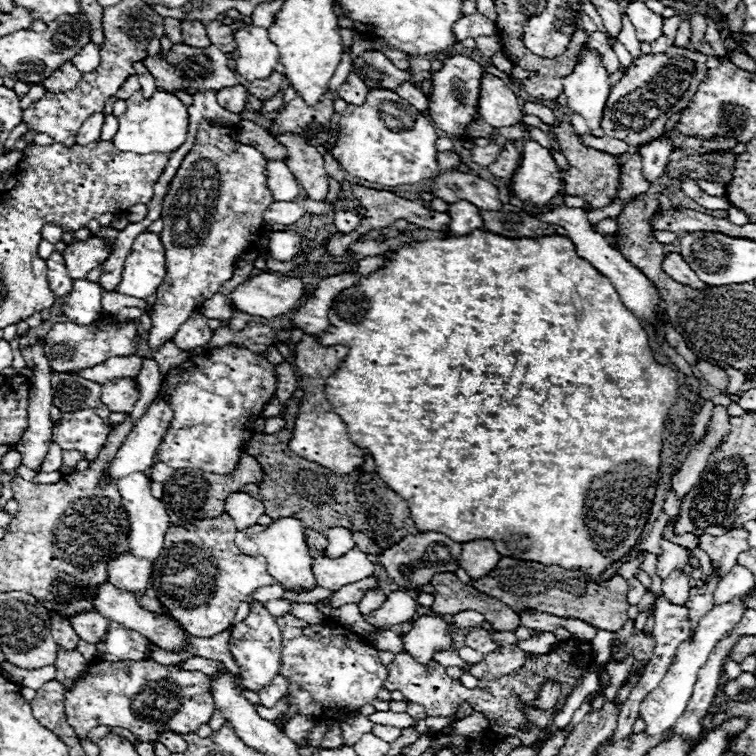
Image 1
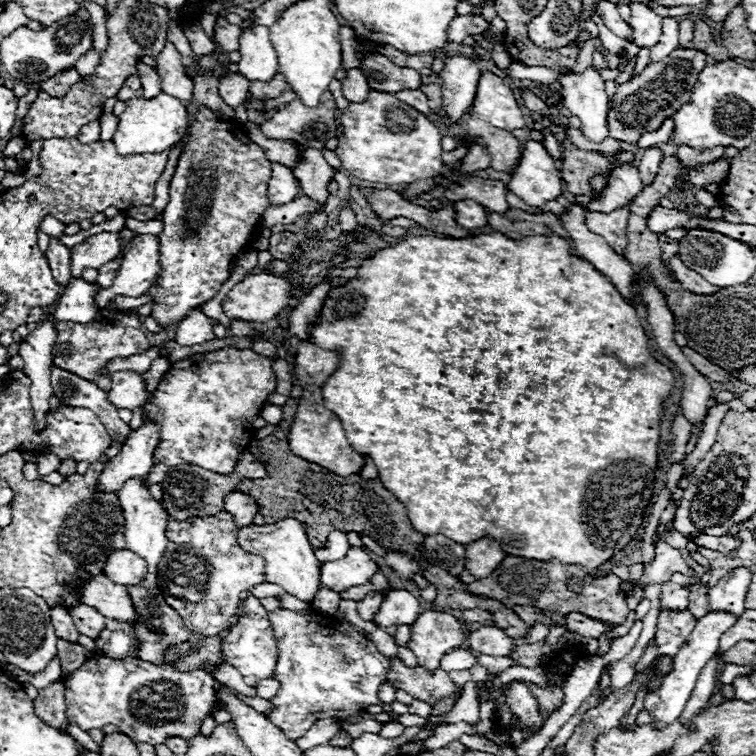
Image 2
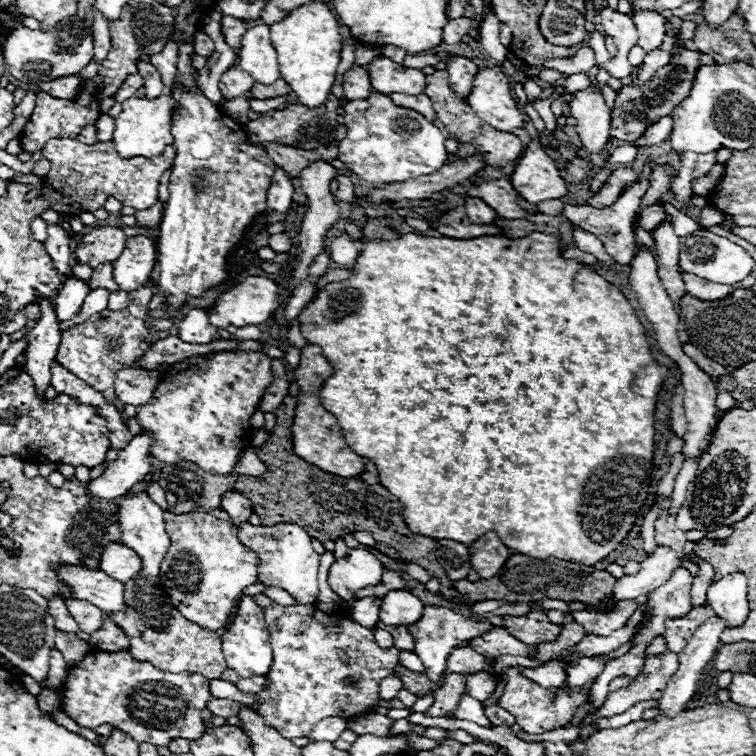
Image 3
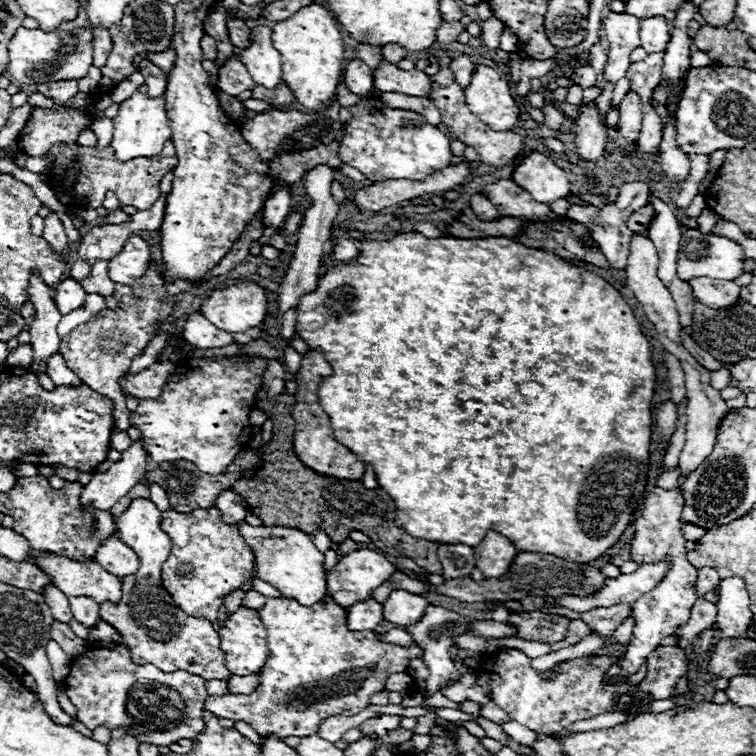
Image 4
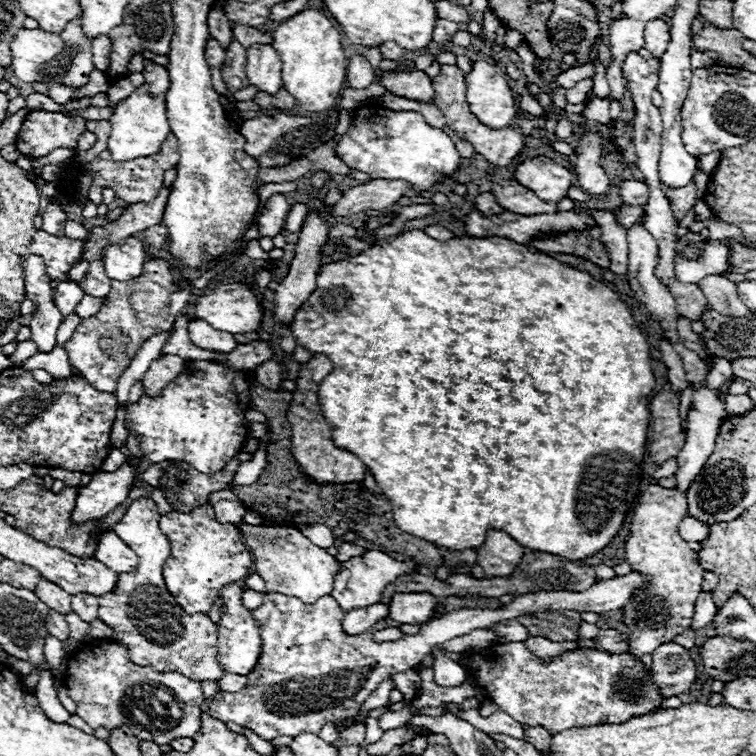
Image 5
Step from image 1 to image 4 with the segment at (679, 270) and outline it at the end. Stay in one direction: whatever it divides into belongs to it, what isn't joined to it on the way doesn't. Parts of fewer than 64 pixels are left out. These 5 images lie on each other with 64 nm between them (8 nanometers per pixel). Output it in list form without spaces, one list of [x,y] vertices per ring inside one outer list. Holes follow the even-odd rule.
[[[694,278],[694,280],[690,280],[690,286],[702,304],[716,308],[716,310],[728,310],[740,300],[740,296],[738,296],[740,288],[732,280]]]

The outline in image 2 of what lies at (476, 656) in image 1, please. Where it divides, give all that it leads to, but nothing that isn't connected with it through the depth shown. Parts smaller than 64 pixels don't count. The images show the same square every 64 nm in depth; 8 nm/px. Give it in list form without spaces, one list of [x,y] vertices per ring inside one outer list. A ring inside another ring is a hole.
[[[474,652],[474,654],[478,656],[480,664],[482,664],[484,668],[488,668],[490,672],[504,672],[506,668],[516,666],[516,660],[512,660],[512,658],[508,658],[508,656],[484,656],[484,654],[478,654],[478,652]]]

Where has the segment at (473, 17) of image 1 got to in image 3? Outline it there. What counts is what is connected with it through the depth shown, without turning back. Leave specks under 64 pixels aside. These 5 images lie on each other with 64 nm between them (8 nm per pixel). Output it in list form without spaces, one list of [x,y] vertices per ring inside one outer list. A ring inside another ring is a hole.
[[[456,18],[456,20],[448,20],[446,26],[442,28],[442,40],[446,44],[456,44],[462,40],[464,34],[468,34],[470,28],[480,28],[480,22],[476,20],[468,20],[468,18]]]

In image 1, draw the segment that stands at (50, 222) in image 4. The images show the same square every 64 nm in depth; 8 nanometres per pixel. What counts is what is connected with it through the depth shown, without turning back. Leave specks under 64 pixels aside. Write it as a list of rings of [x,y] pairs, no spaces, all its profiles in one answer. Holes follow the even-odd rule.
[[[54,250],[50,254],[50,258],[46,260],[48,264],[48,282],[52,286],[52,292],[56,298],[64,298],[70,294],[72,290],[72,280],[66,272],[66,264],[64,264],[64,254]]]

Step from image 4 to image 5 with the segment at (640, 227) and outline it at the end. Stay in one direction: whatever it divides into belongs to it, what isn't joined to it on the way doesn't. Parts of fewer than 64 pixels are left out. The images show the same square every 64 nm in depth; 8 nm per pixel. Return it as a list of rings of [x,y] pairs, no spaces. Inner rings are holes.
[[[622,204],[614,210],[614,216],[616,216],[616,222],[624,228],[630,228],[634,222],[642,222],[642,216],[644,216],[644,210],[642,206],[628,206],[628,204]]]

